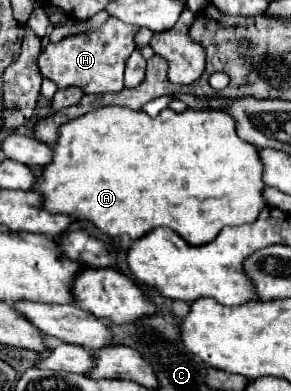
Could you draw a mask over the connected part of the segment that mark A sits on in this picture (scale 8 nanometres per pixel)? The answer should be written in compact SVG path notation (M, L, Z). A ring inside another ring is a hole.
M105 106L105 108L97 108L93 112L87 112L79 118L69 120L67 124L63 124L59 128L59 140L53 146L53 158L47 166L41 168L39 178L35 180L35 186L31 186L33 192L39 192L43 198L43 210L51 212L51 214L65 214L71 216L73 220L89 220L91 224L97 226L97 230L101 234L107 234L111 238L119 238L123 234L127 234L131 240L141 238L143 234L147 234L149 230L157 228L157 226L165 226L171 228L173 232L177 232L187 244L191 246L201 246L211 242L221 228L225 226L241 226L241 224L249 224L259 216L259 210L263 206L267 206L267 202L261 198L261 190L263 190L263 180L261 180L261 160L257 156L257 148L243 142L237 132L235 132L235 122L227 112L221 110L193 110L187 108L185 112L173 112L169 108L161 110L155 118L147 116L143 110L129 110L125 106Z

